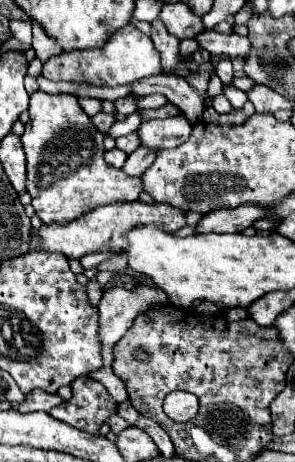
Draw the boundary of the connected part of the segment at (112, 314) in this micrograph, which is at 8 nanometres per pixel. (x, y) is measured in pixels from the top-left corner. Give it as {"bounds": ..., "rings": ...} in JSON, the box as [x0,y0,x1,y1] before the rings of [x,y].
{"bounds":[99,286,167,364],"rings":[[[137,286],[135,292],[125,288],[111,288],[103,294],[99,302],[101,314],[101,340],[103,340],[103,364],[113,362],[113,346],[129,330],[133,318],[147,308],[167,304],[167,294],[157,288]]]}

